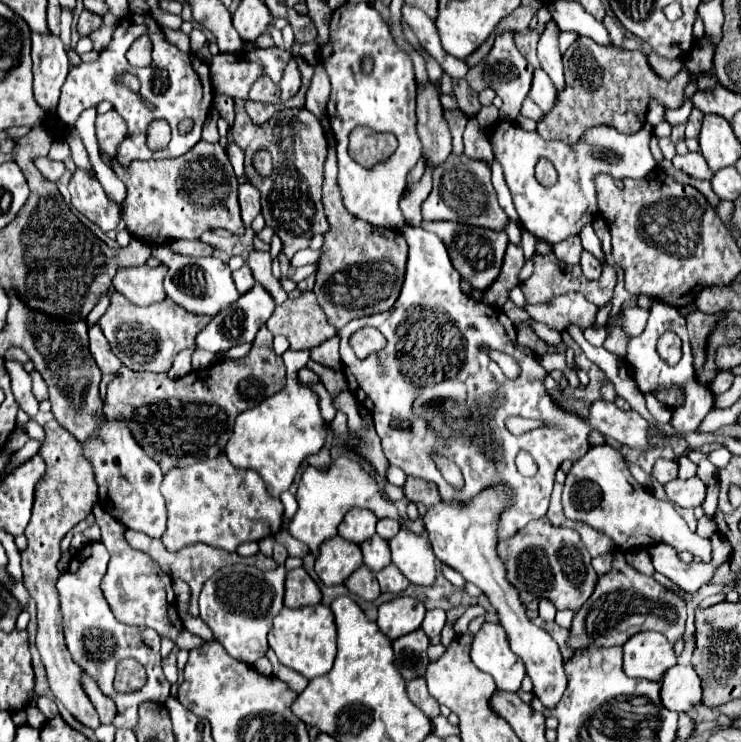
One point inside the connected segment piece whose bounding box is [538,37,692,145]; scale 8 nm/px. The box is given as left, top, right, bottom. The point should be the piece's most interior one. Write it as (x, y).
(608, 86)

